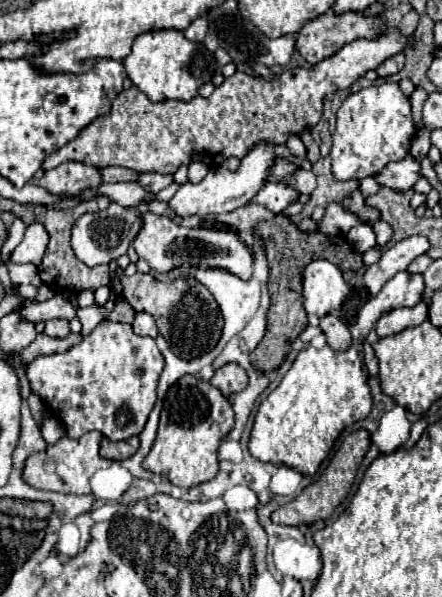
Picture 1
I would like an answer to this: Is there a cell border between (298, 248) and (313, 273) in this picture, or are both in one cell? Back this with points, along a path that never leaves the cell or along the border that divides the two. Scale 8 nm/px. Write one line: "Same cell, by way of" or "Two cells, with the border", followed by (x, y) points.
Two cells, with the border (308, 314), (306, 314), (305, 308), (303, 307), (302, 270), (304, 269), (304, 266), (307, 266), (309, 263)

